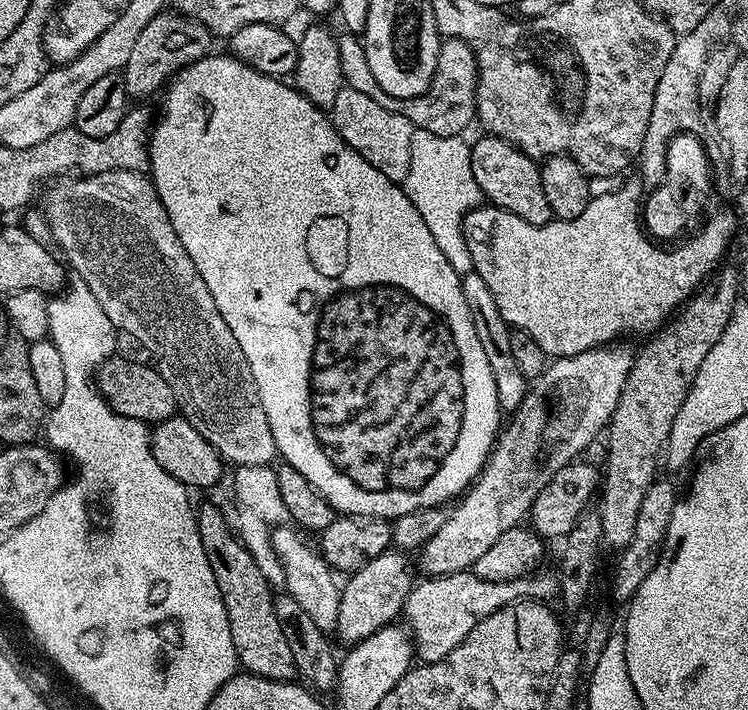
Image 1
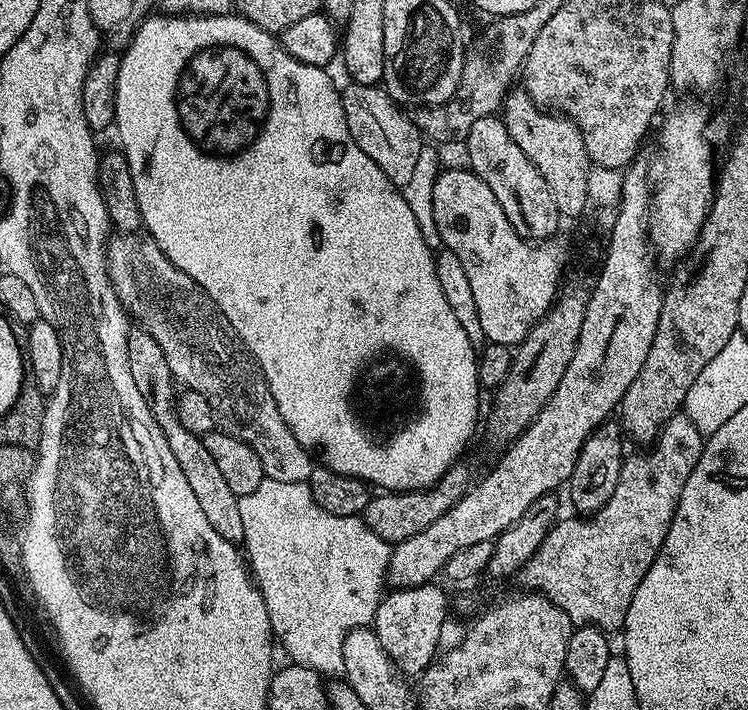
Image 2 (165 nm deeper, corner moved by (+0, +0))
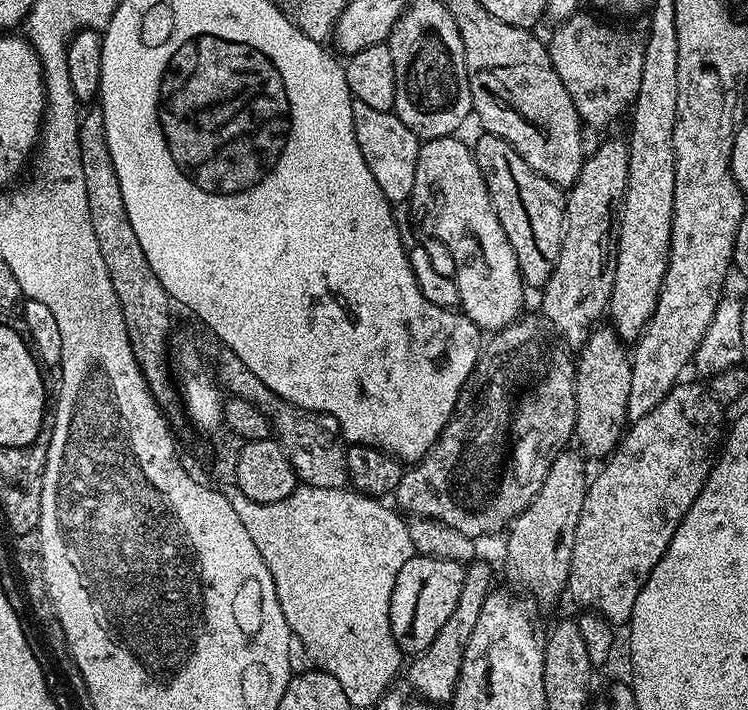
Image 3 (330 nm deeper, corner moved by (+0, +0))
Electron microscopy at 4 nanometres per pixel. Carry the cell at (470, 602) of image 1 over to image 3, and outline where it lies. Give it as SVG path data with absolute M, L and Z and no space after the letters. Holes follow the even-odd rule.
M677 382L666 394L666 398L662 398L662 402L658 402L658 406L654 406L654 410L650 410L650 414L645 416L637 416L629 423L620 445L616 447L615 452L603 461L604 469L600 473L593 475L588 482L586 490L586 498L582 502L582 514L578 518L578 526L574 534L574 550L572 551L572 561L570 562L570 570L568 571L568 587L567 595L572 595L572 600L584 610L591 610L600 616L606 617L614 626L627 625L632 618L634 610L634 602L638 602L638 594L642 590L642 586L646 582L646 578L654 570L654 566L662 558L662 554L666 554L666 550L670 546L670 542L674 538L674 534L678 530L678 526L682 522L682 518L686 518L686 510L690 510L690 506L694 502L694 498L698 498L698 494L702 490L702 486L706 482L706 478L712 473L712 466L718 459L718 453L722 448L722 441L726 436L726 424L724 428L724 408L711 387L700 384L684 384L685 382Z

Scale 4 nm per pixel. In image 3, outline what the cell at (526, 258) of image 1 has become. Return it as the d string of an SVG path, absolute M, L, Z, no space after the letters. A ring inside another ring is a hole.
M455 135L443 136L423 141L419 145L410 211L417 221L424 220L425 226L444 243L445 250L452 255L452 264L456 267L454 279L460 295L459 307L464 315L485 333L495 334L521 319L520 307L524 304L526 285L520 278L514 246L510 246L510 238L506 238L506 230L502 230L496 211L488 202L486 182L482 178L482 170L478 170L475 151L456 139L460 138Z

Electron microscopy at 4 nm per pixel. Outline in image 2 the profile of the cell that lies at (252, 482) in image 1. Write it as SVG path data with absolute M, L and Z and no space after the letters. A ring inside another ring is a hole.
M265 478L259 484L258 489L251 494L240 497L239 510L241 511L241 521L243 528L242 546L246 555L249 569L253 574L253 579L257 588L263 594L263 601L266 602L267 617L270 618L270 624L273 637L277 643L282 644L288 658L295 664L314 669L322 676L338 676L344 671L343 668L343 642L345 636L352 629L369 627L374 621L377 612L377 606L380 605L384 597L387 570L389 558L392 556L392 546L384 539L374 534L372 530L364 523L360 516L340 516L330 514L329 511L322 509L314 501L312 491L306 482L276 482L274 479Z

